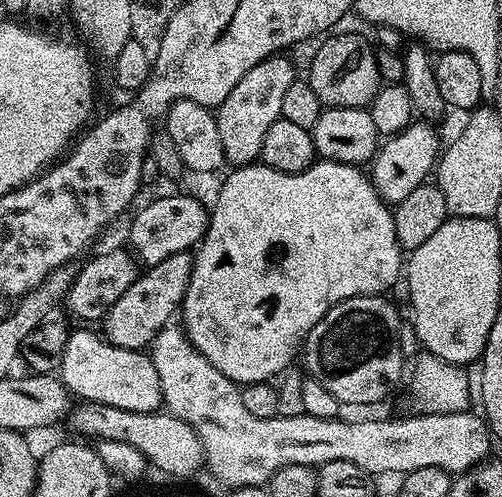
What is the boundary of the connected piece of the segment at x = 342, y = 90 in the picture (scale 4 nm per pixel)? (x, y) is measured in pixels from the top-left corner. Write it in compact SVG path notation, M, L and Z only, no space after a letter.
M354 32L330 34L321 41L316 56L308 67L308 79L316 98L327 108L336 106L356 106L364 108L373 102L380 87L378 62L375 53L370 53L372 44L369 39L357 36Z

